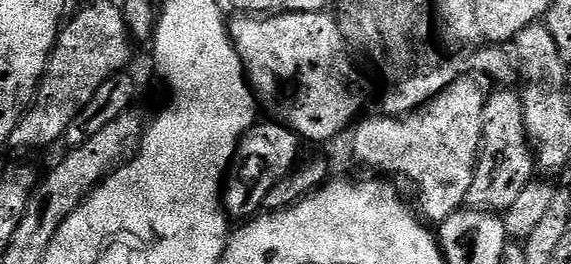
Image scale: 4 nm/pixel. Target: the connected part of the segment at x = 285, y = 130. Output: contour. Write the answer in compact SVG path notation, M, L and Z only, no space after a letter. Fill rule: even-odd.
M273 121L255 124L238 144L238 152L234 155L224 183L224 205L231 219L253 219L264 207L264 196L268 196L274 185L295 169L299 135L281 121Z

